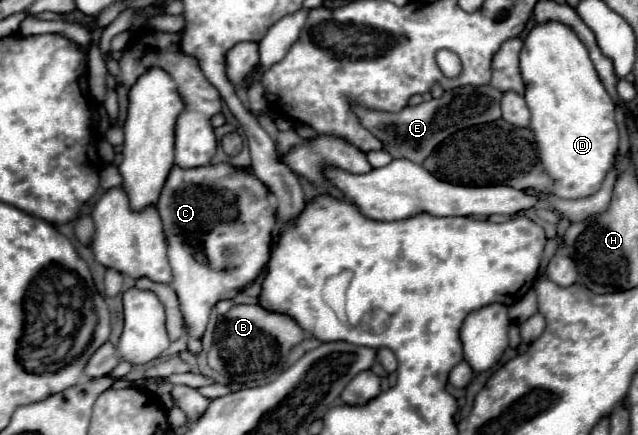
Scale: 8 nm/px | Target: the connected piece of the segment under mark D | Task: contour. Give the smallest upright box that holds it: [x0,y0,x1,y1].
[520,21,620,199]

